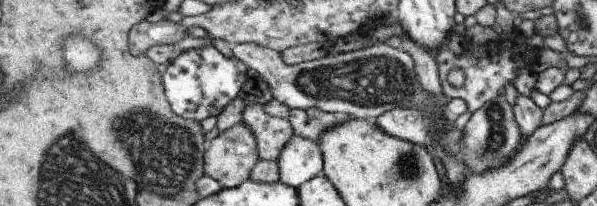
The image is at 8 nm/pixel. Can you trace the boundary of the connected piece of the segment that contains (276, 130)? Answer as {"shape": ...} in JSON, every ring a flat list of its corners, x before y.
{"shape":[[261,103,246,104,241,122,252,128,258,140,260,156,265,160,277,161,283,147,294,135,293,125,288,118,271,116]]}

